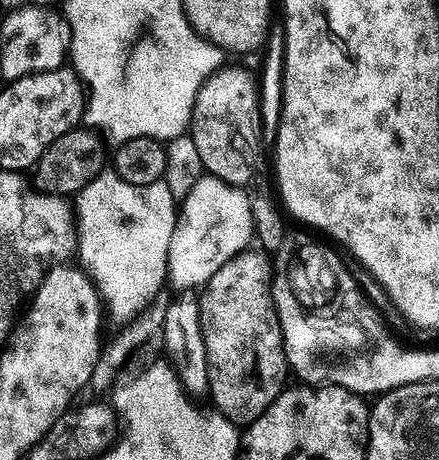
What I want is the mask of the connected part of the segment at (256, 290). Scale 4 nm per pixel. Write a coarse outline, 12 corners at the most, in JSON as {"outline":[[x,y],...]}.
{"outline":[[229,259],[197,297],[209,400],[253,424],[289,378],[273,261]]}

